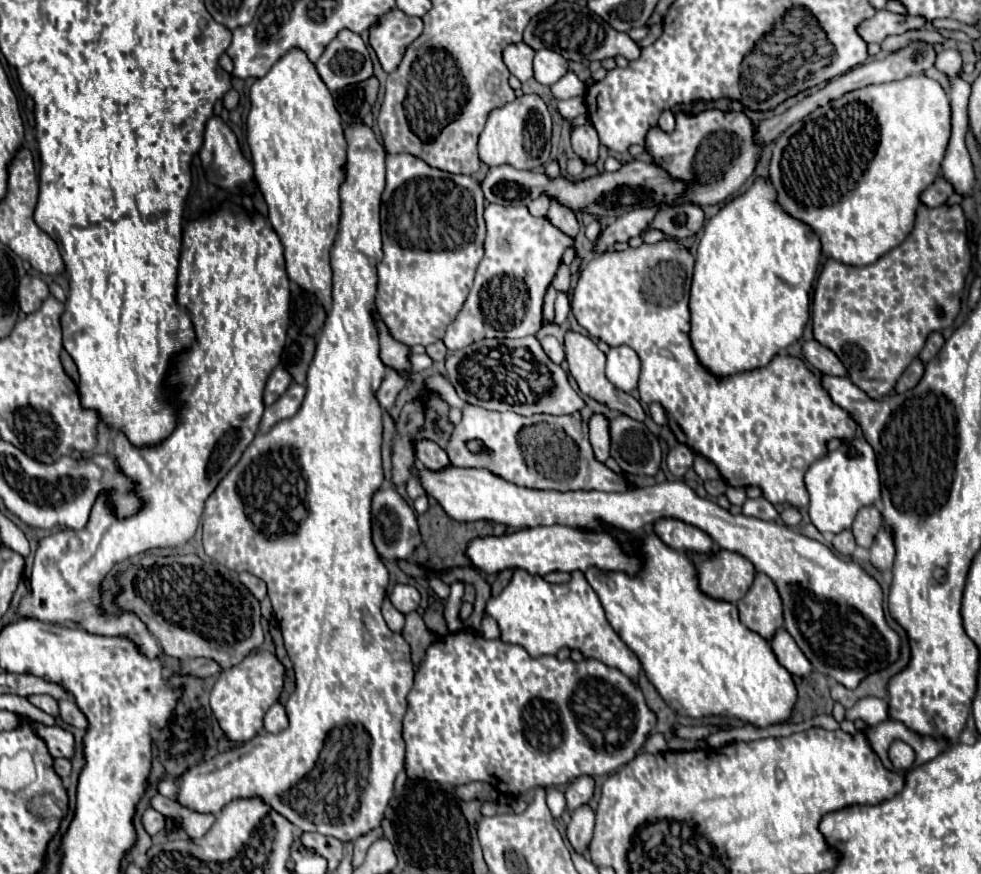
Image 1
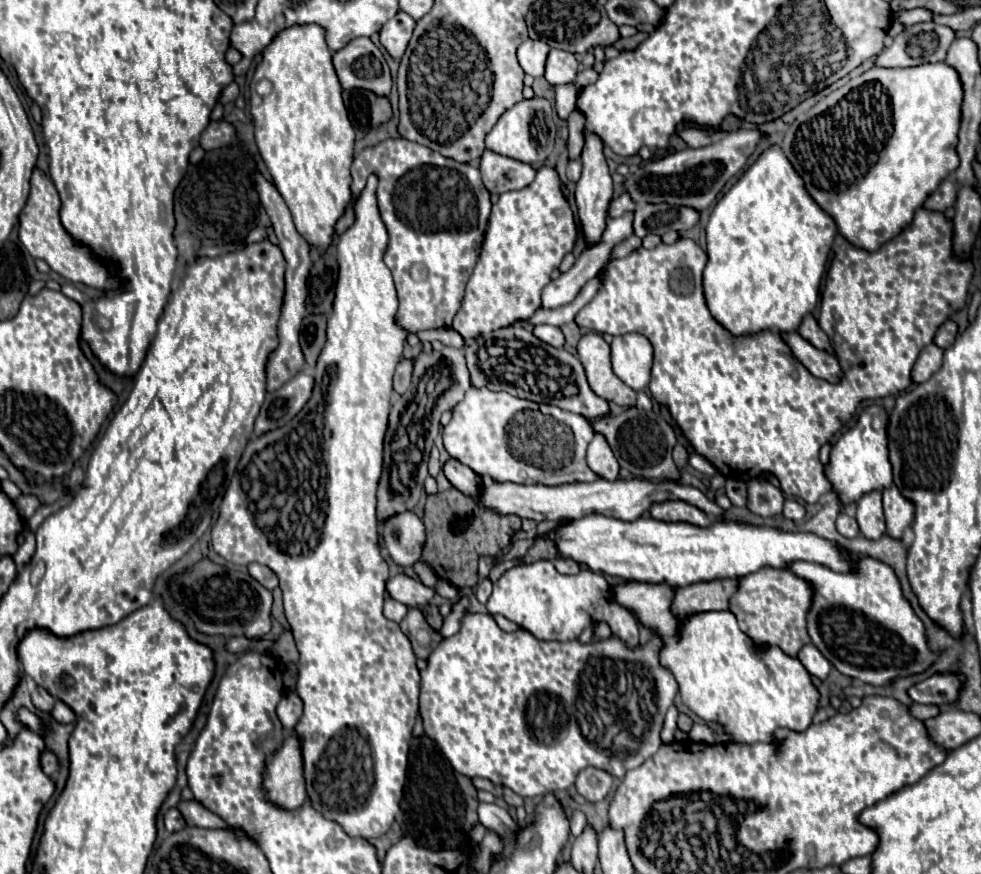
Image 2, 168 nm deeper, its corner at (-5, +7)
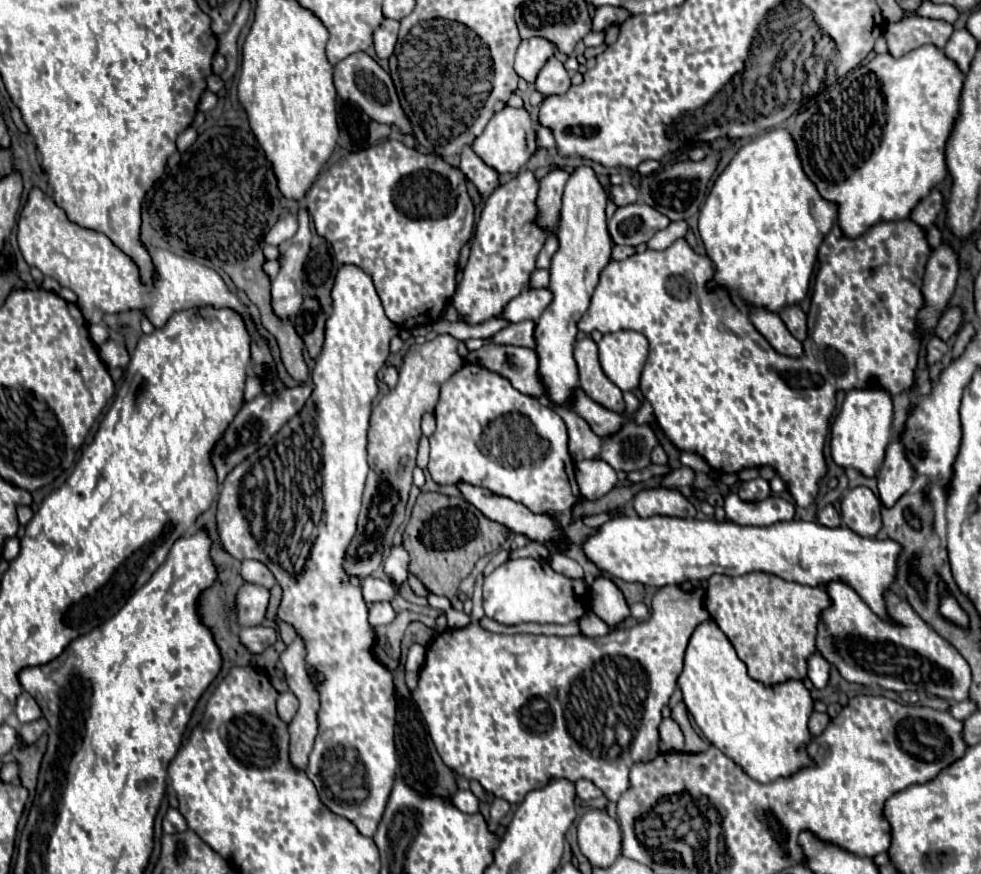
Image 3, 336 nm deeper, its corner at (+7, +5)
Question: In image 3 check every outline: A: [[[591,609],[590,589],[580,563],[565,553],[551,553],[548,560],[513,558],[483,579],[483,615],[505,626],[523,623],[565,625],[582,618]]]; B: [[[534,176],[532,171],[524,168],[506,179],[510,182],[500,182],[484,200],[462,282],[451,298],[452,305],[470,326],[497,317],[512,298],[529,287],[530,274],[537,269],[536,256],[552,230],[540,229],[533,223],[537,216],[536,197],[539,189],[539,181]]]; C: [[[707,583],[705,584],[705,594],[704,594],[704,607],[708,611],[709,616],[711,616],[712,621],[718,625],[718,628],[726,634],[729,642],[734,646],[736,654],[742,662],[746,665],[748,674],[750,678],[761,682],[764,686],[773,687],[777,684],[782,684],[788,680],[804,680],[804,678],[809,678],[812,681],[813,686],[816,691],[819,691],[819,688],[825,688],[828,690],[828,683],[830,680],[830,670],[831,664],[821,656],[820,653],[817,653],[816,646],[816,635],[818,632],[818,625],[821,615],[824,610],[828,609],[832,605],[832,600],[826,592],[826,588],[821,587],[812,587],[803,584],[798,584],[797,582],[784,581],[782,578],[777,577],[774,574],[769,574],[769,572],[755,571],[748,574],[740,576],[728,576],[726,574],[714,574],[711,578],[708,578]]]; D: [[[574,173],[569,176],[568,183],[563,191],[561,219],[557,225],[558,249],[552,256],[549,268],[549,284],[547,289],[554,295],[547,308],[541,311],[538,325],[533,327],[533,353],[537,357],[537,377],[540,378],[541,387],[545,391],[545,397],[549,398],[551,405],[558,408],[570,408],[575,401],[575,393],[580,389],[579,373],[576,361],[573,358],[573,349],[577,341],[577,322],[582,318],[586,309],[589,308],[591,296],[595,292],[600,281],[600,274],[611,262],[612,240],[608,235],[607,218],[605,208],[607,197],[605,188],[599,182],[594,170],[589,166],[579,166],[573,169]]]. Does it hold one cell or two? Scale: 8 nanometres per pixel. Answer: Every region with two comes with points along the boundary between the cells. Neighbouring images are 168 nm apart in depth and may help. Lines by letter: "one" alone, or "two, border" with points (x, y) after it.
A: two, border (548, 560), (549, 565), (559, 573), (573, 579), (584, 579)
B: one
C: two, border (816, 653), (806, 661), (807, 676)
D: one

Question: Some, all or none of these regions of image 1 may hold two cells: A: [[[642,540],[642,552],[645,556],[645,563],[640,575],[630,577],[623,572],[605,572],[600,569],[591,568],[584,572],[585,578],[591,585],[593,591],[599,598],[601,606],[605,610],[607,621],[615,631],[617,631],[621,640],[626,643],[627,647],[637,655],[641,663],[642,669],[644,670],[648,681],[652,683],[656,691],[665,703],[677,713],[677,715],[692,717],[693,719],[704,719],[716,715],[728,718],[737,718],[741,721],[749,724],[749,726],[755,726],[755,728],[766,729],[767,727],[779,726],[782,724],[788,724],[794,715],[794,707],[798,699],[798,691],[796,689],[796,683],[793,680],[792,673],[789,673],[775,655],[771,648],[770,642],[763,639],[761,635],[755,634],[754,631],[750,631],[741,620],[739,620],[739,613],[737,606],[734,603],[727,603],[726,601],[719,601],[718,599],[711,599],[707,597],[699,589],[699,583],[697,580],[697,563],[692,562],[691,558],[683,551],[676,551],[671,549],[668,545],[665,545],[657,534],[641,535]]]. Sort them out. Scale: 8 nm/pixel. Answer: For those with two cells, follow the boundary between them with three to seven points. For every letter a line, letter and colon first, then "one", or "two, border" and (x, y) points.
A: one

